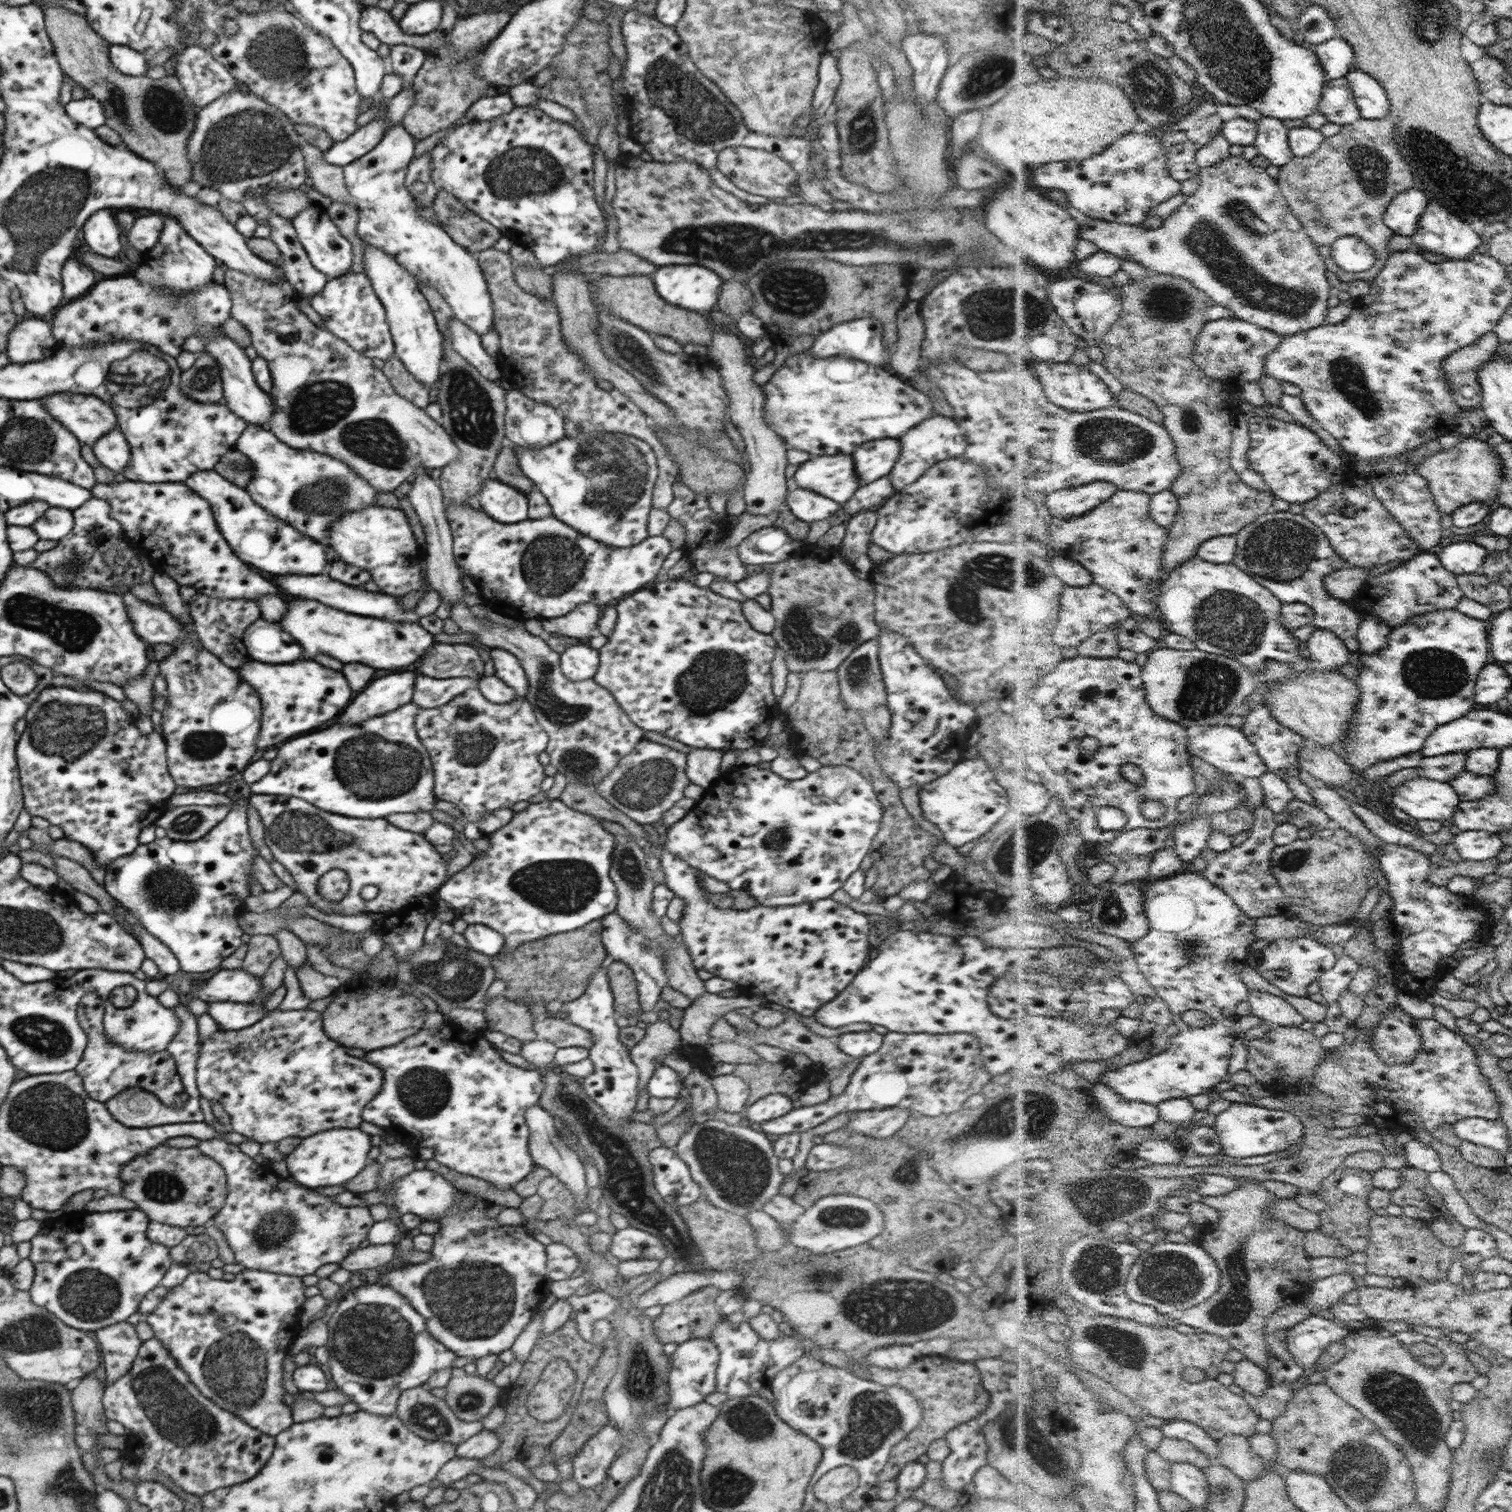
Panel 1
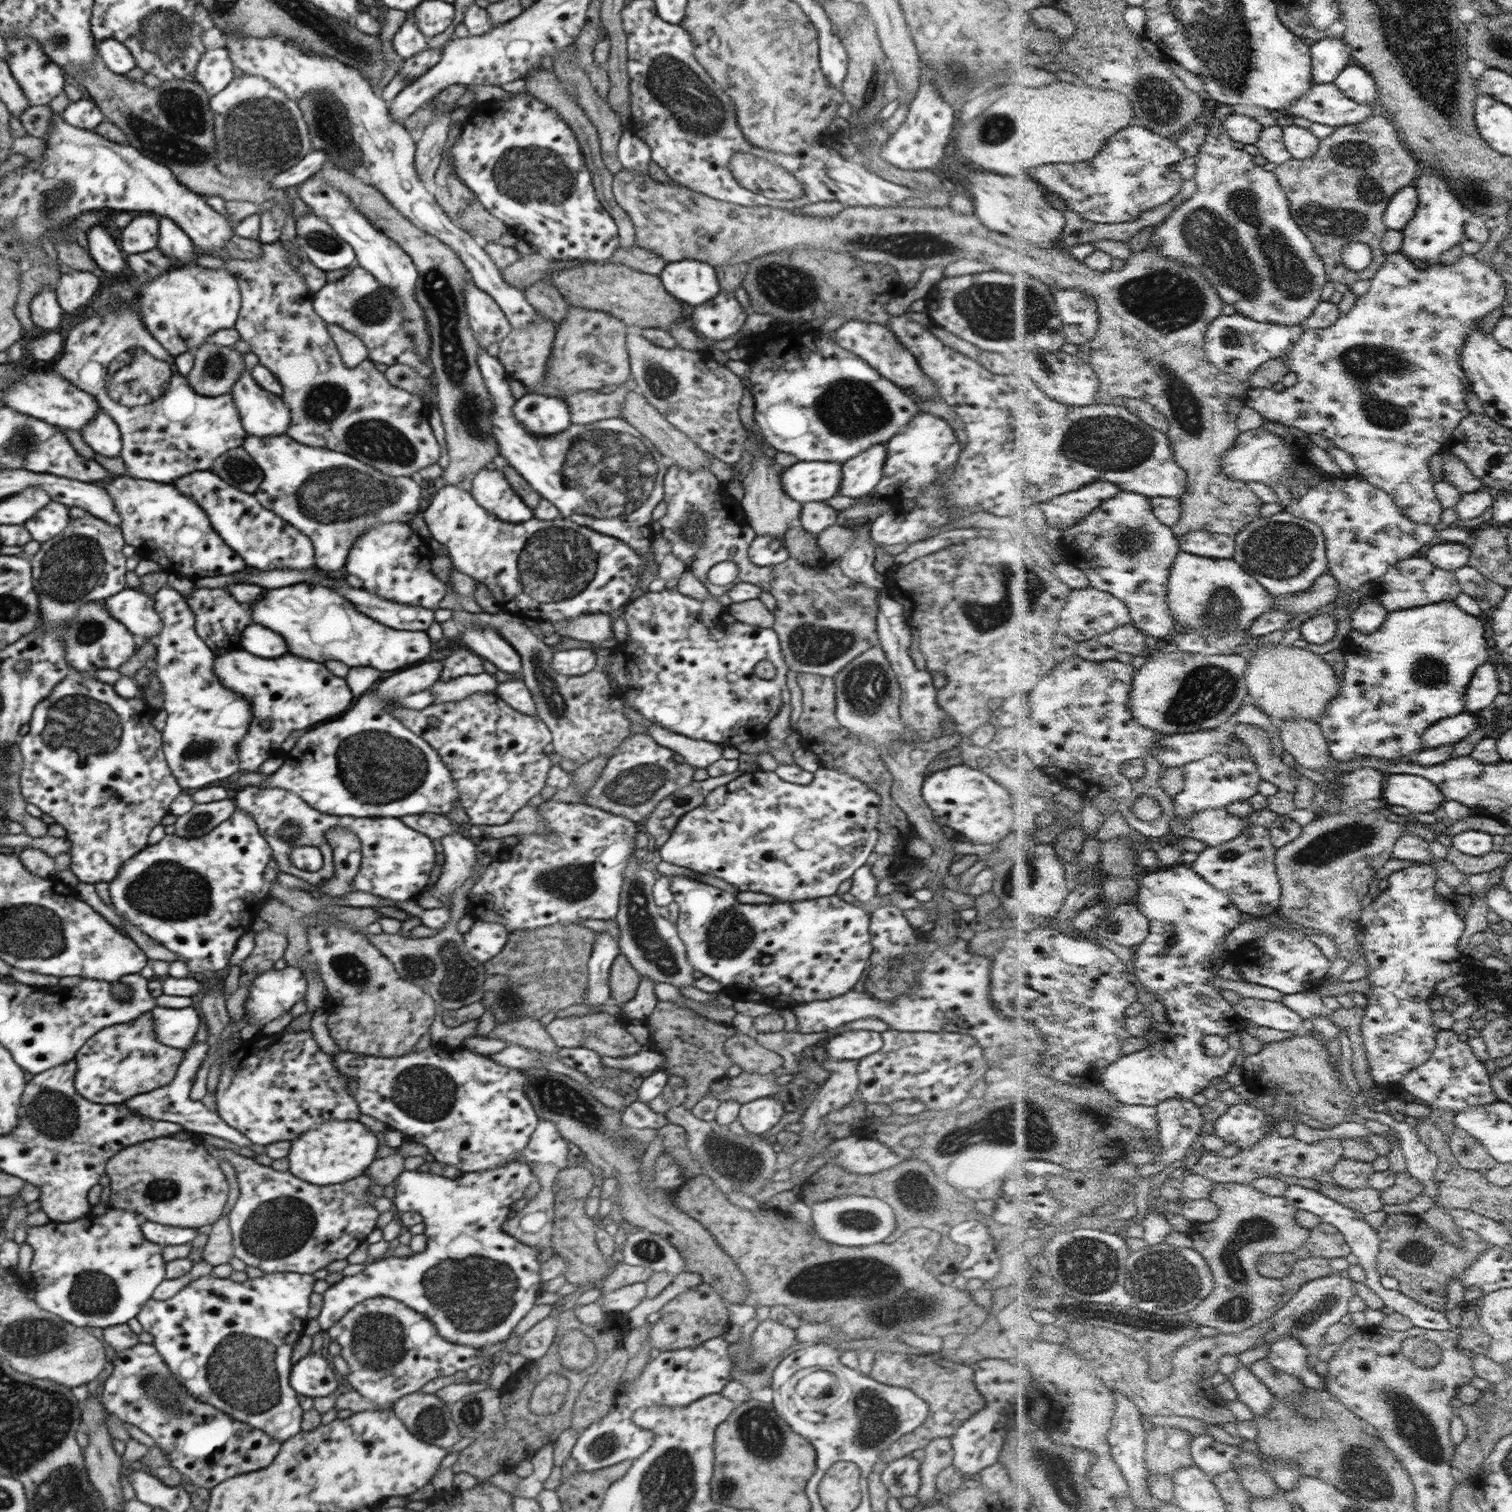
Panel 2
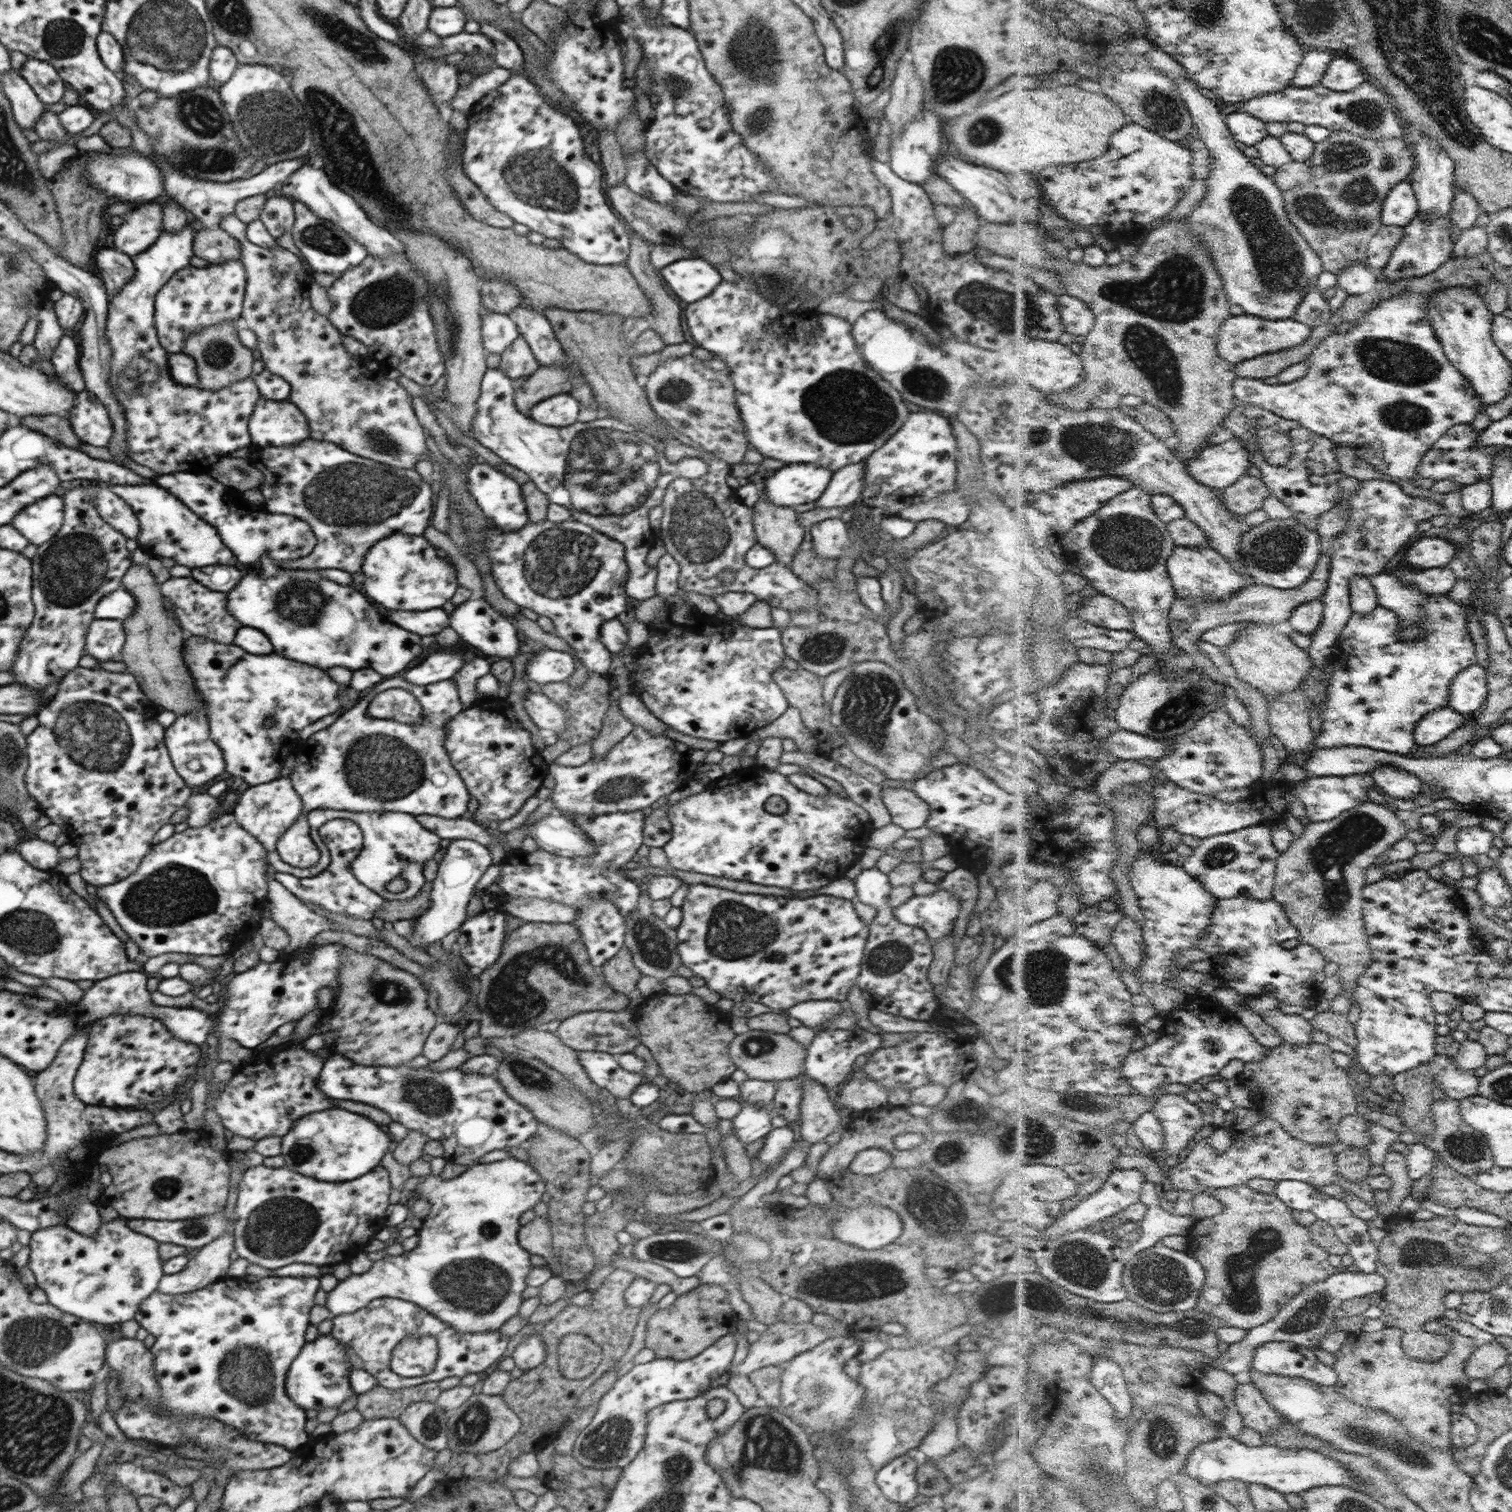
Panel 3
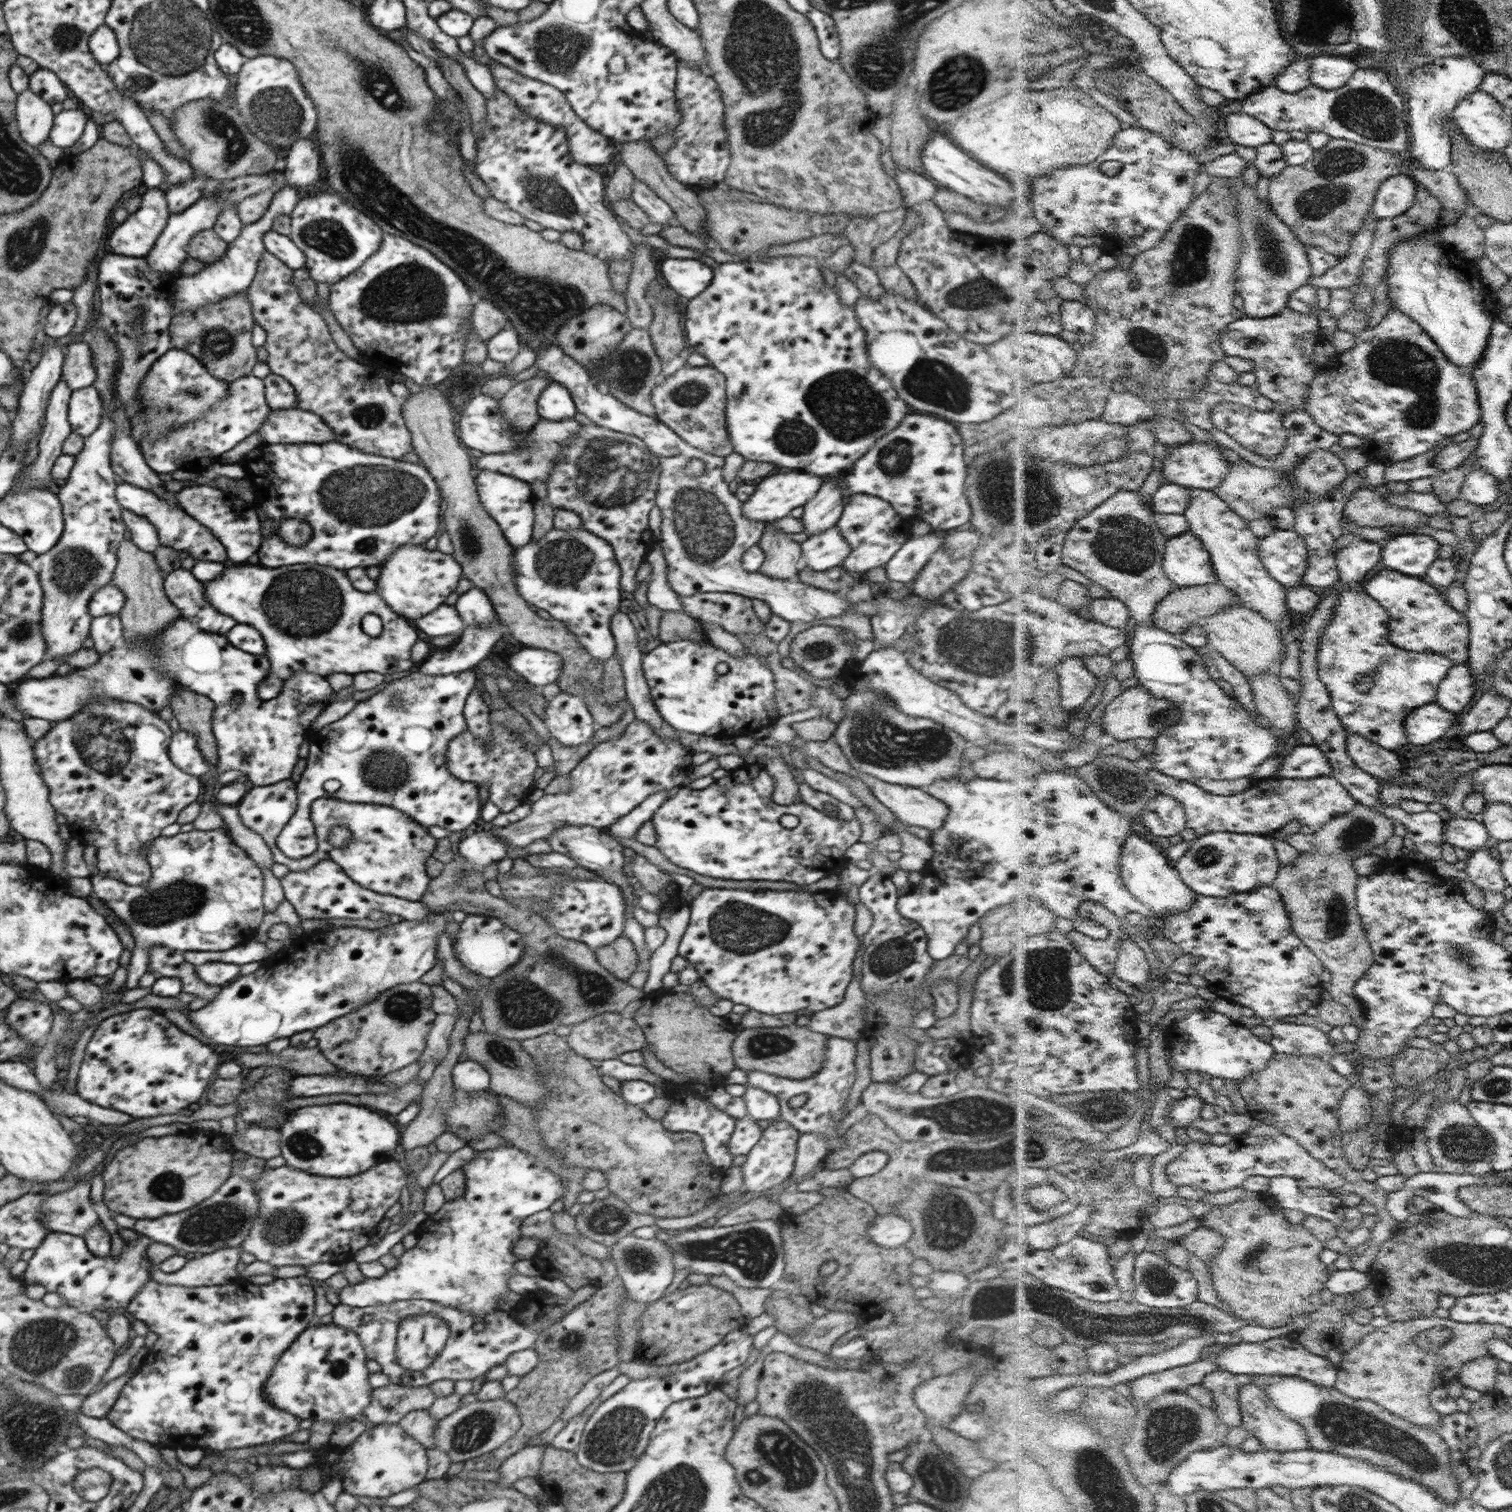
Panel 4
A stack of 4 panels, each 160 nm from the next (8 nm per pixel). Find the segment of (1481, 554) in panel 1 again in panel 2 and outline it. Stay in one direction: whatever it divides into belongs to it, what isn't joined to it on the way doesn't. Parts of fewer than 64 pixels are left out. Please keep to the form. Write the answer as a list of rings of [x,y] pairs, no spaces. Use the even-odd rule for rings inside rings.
[[[1441,540],[1433,543],[1427,555],[1436,566],[1451,571],[1457,571],[1468,564],[1470,556],[1472,556],[1470,543],[1452,543]]]

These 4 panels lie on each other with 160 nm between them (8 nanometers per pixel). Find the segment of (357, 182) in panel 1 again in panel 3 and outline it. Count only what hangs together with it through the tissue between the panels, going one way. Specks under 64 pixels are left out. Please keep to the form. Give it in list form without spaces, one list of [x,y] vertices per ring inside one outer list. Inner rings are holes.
[[[481,310],[481,337],[488,353],[502,354],[520,336],[508,314]]]

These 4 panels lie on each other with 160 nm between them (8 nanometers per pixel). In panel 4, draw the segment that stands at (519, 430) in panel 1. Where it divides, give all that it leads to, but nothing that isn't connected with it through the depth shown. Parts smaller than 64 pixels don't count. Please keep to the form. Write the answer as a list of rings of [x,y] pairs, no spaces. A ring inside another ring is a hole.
[[[552,380],[540,393],[536,410],[540,418],[560,422],[572,419],[576,413],[574,399],[563,384]]]

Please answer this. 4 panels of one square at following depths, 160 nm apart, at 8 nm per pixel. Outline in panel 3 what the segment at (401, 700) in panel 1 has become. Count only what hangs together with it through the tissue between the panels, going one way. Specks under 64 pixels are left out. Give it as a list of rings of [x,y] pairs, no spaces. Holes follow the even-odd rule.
[[[429,651],[425,657],[406,671],[404,679],[416,686],[427,686],[452,678],[464,666],[464,653],[435,653]]]

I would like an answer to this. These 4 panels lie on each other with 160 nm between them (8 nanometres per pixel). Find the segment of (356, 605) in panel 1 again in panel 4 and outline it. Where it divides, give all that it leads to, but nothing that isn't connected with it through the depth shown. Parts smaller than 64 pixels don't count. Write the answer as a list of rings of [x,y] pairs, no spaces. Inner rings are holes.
[[[441,604],[430,614],[417,618],[411,622],[416,629],[422,630],[429,637],[446,635],[461,635],[466,628],[464,621],[459,617],[455,606]]]

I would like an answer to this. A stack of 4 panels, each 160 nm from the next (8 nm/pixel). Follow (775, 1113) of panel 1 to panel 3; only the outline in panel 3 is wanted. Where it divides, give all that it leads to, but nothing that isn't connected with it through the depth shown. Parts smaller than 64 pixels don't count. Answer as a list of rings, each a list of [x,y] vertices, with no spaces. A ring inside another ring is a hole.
[[[743,1104],[739,1114],[731,1121],[733,1133],[744,1146],[766,1136],[773,1130],[772,1111],[762,1107]]]

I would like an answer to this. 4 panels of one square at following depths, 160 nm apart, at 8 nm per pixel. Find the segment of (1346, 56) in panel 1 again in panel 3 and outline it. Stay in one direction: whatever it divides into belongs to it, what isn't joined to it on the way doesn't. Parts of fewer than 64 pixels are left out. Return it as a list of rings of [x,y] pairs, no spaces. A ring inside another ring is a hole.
[[[1318,49],[1307,53],[1301,69],[1293,80],[1293,85],[1306,88],[1322,83],[1334,59],[1334,54],[1327,50]]]

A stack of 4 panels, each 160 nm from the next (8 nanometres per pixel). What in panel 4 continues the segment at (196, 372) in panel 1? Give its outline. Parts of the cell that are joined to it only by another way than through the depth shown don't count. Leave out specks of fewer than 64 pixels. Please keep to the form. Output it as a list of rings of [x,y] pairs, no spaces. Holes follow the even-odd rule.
[[[244,292],[222,299],[218,303],[174,314],[169,333],[174,349],[189,352],[207,367],[210,374],[231,383],[237,378],[250,375],[254,364],[258,362],[257,348],[252,342],[254,325],[252,305]]]

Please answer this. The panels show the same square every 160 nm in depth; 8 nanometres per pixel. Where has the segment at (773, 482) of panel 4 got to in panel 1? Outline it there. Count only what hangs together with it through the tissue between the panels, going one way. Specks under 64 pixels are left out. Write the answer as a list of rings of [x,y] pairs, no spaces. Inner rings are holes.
[[[851,454],[812,456],[800,464],[793,476],[800,488],[817,492],[841,505],[861,486]]]

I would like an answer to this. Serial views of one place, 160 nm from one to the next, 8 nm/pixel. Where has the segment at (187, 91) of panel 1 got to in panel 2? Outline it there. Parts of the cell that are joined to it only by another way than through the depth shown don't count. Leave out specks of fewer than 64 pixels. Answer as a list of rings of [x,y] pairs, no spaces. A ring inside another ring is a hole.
[[[228,49],[207,50],[198,60],[191,80],[196,81],[211,97],[222,92],[234,78],[234,65]]]

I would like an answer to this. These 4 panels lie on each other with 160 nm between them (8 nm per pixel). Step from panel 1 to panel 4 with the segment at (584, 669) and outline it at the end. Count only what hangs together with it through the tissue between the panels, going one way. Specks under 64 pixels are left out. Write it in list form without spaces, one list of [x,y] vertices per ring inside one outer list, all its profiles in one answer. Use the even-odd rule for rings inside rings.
[[[530,646],[510,656],[507,664],[530,685],[540,688],[557,683],[562,673],[562,658],[558,654]]]

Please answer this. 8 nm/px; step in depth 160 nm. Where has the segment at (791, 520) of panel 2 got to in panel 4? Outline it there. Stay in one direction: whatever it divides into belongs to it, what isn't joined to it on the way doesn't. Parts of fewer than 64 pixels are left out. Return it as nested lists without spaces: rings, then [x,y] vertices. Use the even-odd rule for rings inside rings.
[[[771,521],[766,523],[758,545],[765,554],[765,561],[759,568],[763,575],[775,579],[798,580],[798,562],[802,549],[801,544],[794,541],[790,533],[777,531]]]

